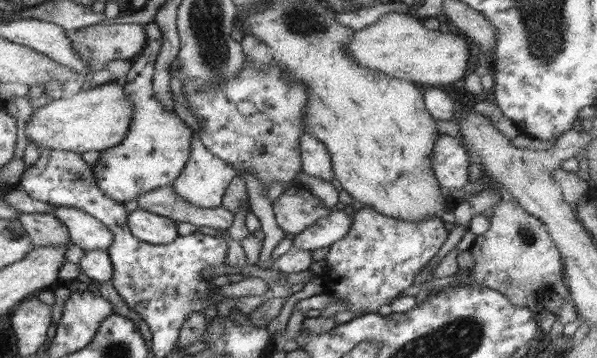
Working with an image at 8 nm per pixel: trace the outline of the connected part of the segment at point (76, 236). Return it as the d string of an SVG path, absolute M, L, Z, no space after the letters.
M63 205L53 206L50 214L65 225L70 241L79 245L84 251L106 250L111 245L113 232L91 215L77 209L63 207Z

